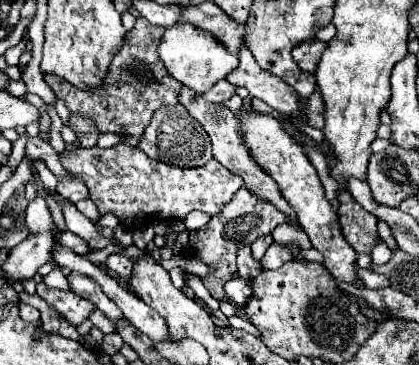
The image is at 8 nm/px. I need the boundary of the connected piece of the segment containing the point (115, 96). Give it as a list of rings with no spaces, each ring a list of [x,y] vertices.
[[[140,16],[134,28],[126,32],[124,44],[112,58],[112,64],[100,88],[80,90],[56,74],[44,74],[44,80],[52,88],[56,98],[60,98],[72,114],[80,114],[86,120],[90,120],[100,134],[112,132],[118,136],[140,138],[158,108],[178,104],[178,92],[182,86],[166,72],[164,64],[156,54],[162,34],[164,34],[162,26],[154,26]]]

